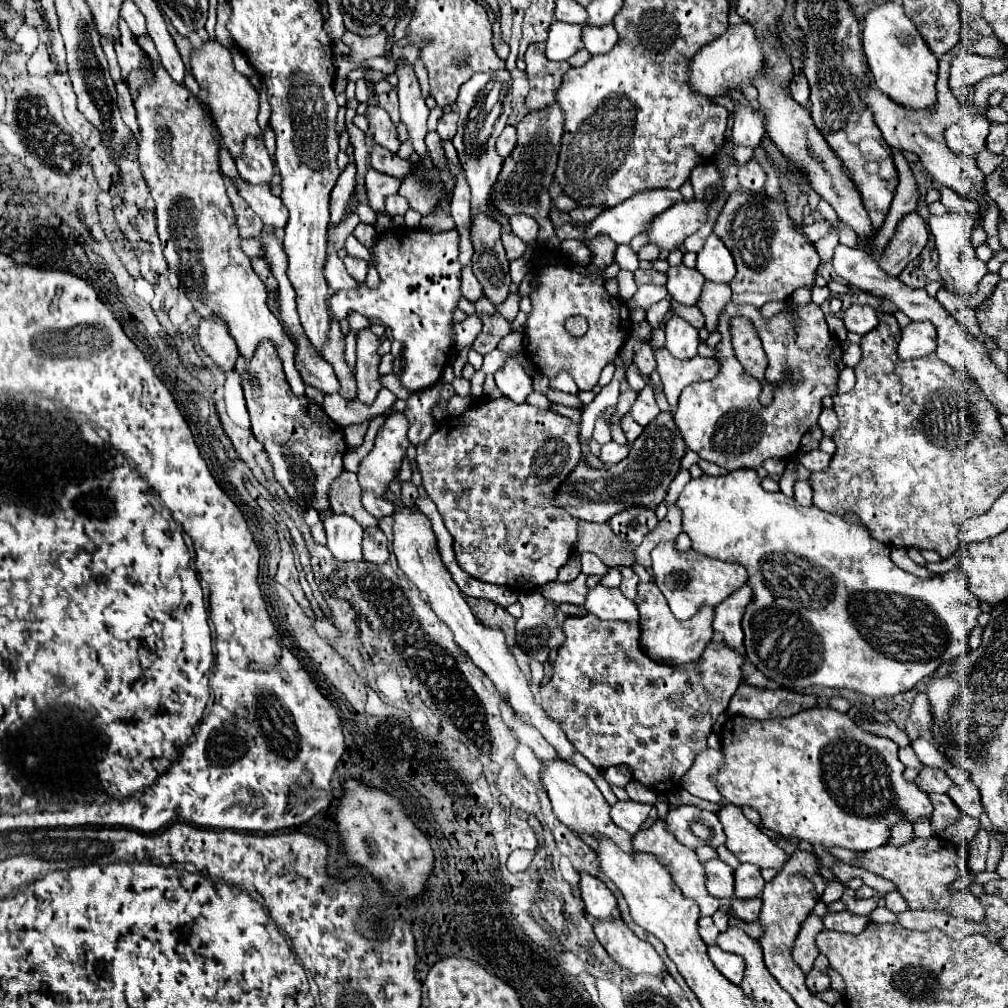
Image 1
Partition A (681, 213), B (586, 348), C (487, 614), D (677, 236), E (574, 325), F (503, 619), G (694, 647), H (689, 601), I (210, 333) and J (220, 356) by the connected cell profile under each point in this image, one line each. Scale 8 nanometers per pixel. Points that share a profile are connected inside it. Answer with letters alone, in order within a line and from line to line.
A D
B
C F
E
G
H
I J

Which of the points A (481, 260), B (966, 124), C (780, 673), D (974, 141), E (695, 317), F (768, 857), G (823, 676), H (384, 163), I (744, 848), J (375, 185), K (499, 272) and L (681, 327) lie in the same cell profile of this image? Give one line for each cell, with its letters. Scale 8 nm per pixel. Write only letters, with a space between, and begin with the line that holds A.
A K
B D
C G
E
F I
H
J
L

